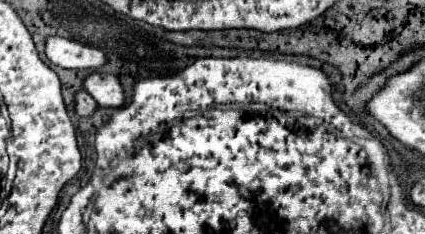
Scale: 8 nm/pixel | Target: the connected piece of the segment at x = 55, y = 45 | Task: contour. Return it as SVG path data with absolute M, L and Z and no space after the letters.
M59 36L47 38L47 58L61 66L73 70L97 70L107 64L107 56L93 46L83 46L73 40L65 40Z

